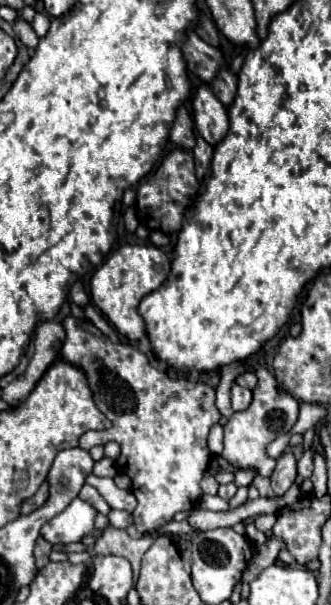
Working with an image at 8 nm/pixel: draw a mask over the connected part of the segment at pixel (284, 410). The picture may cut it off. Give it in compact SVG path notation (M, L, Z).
M257 368L255 376L257 376L257 386L253 390L251 406L243 412L235 412L225 424L225 448L221 456L237 470L255 466L261 476L271 476L275 460L265 454L265 448L277 436L287 434L295 426L299 418L299 402L289 392L277 388L277 380L267 368Z

